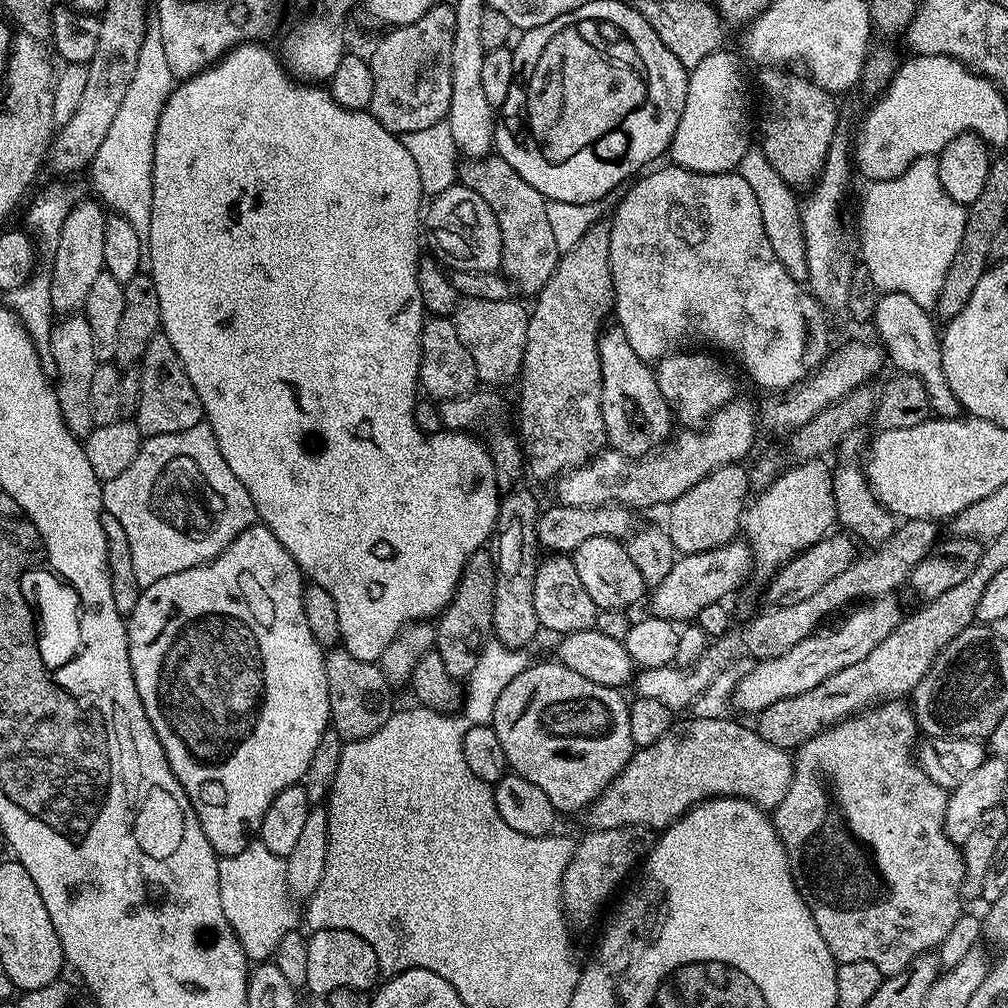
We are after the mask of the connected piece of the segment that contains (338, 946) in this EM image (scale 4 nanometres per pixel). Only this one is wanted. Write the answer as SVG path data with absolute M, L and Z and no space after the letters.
M315 929L308 936L306 957L306 988L313 997L326 998L334 990L343 988L371 989L381 975L374 946L350 930Z

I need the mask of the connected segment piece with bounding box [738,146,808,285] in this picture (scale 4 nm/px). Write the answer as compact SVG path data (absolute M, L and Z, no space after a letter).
M759 146L749 147L738 171L742 178L746 178L746 182L750 182L754 190L754 198L758 198L758 210L762 210L762 226L766 226L766 238L770 238L770 246L774 246L774 254L778 254L778 262L786 266L790 278L794 278L802 285L807 285L806 242L800 221L801 201L797 193L792 185L787 184L782 178L782 174L778 174L778 170L774 170L774 166L766 162L766 154Z

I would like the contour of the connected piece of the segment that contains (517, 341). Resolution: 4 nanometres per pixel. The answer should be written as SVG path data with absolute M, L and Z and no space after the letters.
M487 298L461 299L456 305L454 319L458 339L466 346L470 358L474 358L477 381L484 386L504 384L519 377L520 364L524 361L526 350L526 330L528 329L527 307L523 308L519 299L490 302Z

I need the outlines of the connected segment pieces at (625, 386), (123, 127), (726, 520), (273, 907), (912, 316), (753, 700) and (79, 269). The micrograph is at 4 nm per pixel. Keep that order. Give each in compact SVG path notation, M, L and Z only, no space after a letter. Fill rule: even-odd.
M611 327L601 331L598 346L602 366L602 418L608 444L617 452L643 458L657 451L673 435L674 413L658 386L653 365L634 354L621 328Z
M152 26L149 27L148 33L145 34L142 40L142 47L138 50L138 63L135 66L134 74L130 77L130 86L126 86L126 98L122 98L122 107L119 108L117 116L114 118L114 123L110 125L110 131L106 133L106 139L102 141L102 146L98 146L98 154L94 154L94 158L92 159L92 163L90 165L90 173L92 172L92 188L97 197L109 209L112 209L115 212L115 215L121 216L126 220L126 222L130 222L131 229L138 234L138 240L141 243L141 254L140 259L138 261L139 273L148 274L151 273L153 268L153 262L150 257L150 214L152 213L152 203L154 202L154 186L152 183L154 182L154 142L156 141L156 135L158 134L158 122L160 121L160 115L162 114L162 110L166 106L166 102L170 98L170 94L172 93L174 87L174 77L172 71L170 70L170 61L166 59L166 49L162 44L162 34L160 33L159 27Z
M743 463L727 464L702 478L678 499L667 505L666 531L677 553L689 556L720 548L737 539L742 528L750 493L750 472ZM748 496L748 497L747 497ZM745 499L745 500L744 500Z
M253 842L242 850L242 854L221 856L219 861L218 886L226 922L230 922L249 961L271 961L278 950L278 942L297 927L297 905L288 894L285 857L271 853L259 842Z
M886 292L881 295L874 325L879 343L882 345L890 364L901 373L916 376L926 386L926 394L930 394L930 406L933 413L940 418L956 418L962 409L954 390L950 390L950 382L946 382L946 370L942 370L942 336L936 332L936 324L931 320L929 309L918 306L914 298L901 292Z
M895 595L881 596L879 600L871 601L870 606L852 610L857 612L849 611L849 616L837 628L807 636L802 642L798 642L798 646L786 650L786 654L778 658L756 662L753 669L746 673L730 693L734 708L740 712L759 714L763 708L782 698L814 690L814 686L826 682L830 674L838 674L838 670L846 670L846 666L854 666L854 662L866 658L866 654L870 654L870 650L874 650L874 646L878 646L878 642L882 642L886 634L900 625L902 611L900 612L900 604L896 599Z
M96 198L80 200L74 206L74 210L70 210L70 214L66 214L66 223L62 225L58 246L50 256L50 260L52 260L50 302L53 313L79 313L84 307L86 297L89 296L94 281L98 279L98 274L106 271L103 251L105 249L107 222L105 205Z

